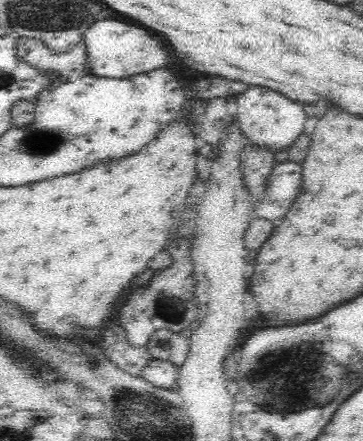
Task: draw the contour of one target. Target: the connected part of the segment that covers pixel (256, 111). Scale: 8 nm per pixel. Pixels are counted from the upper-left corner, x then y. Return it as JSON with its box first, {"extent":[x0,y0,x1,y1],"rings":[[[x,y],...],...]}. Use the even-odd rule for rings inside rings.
{"extent":[235,85,306,154],"rings":[[[250,85],[238,92],[235,118],[244,138],[249,143],[267,148],[275,154],[280,154],[280,152],[284,154],[286,150],[294,150],[298,144],[304,144],[304,142],[300,142],[306,136],[306,134],[302,134],[304,122],[306,122],[306,114],[302,110],[302,106],[270,88]]]}

